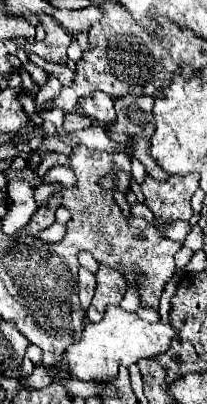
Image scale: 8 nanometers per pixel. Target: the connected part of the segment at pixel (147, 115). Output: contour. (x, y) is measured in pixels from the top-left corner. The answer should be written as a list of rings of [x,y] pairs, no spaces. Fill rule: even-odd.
[[[127,95],[115,101],[115,111],[117,121],[107,127],[109,139],[125,143],[129,151],[133,151],[133,157],[145,165],[149,175],[165,181],[169,175],[161,167],[157,167],[157,163],[153,163],[153,157],[149,155],[149,135],[153,133],[153,99],[147,95]]]

